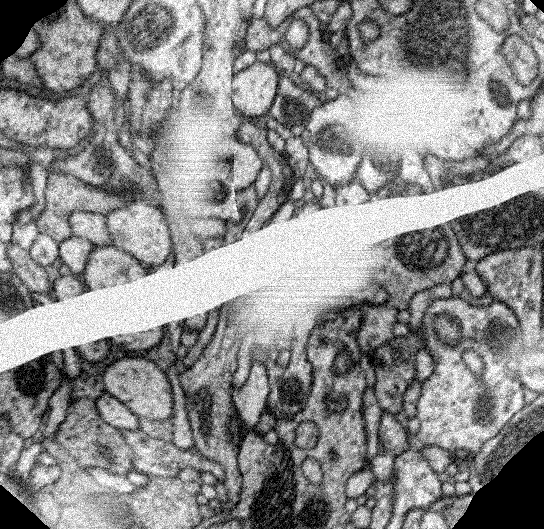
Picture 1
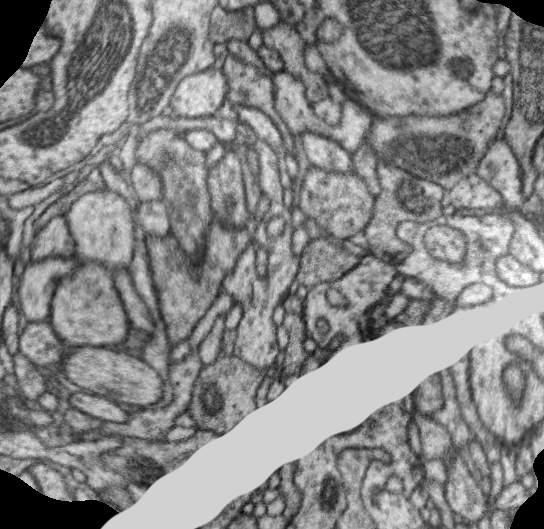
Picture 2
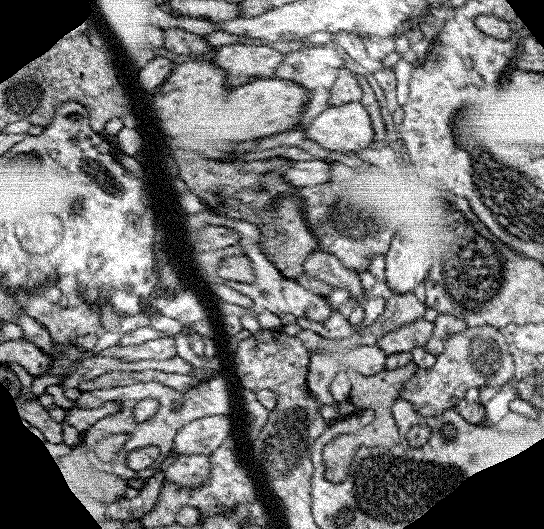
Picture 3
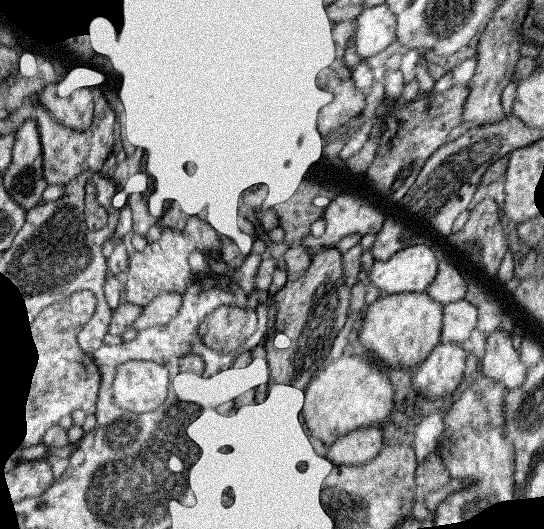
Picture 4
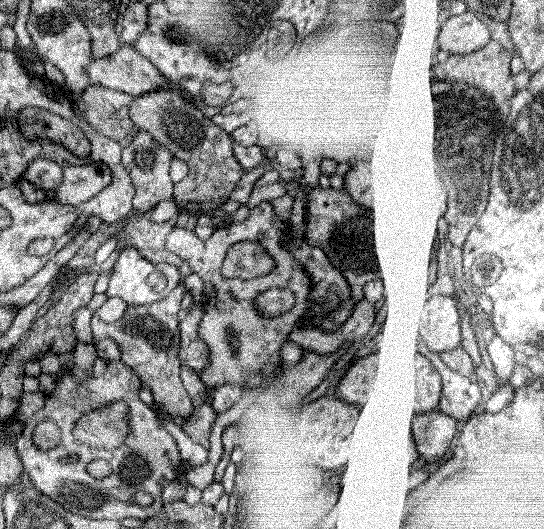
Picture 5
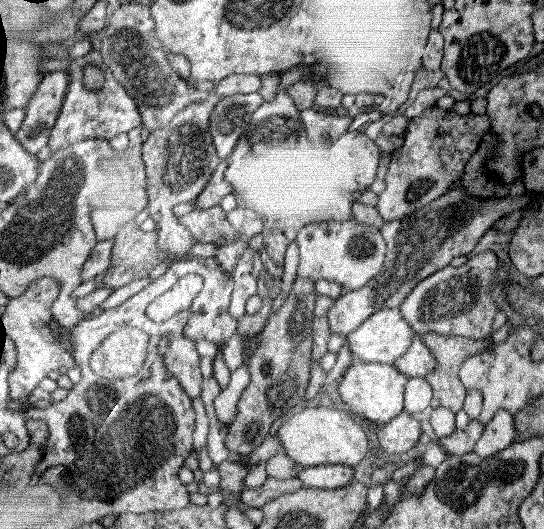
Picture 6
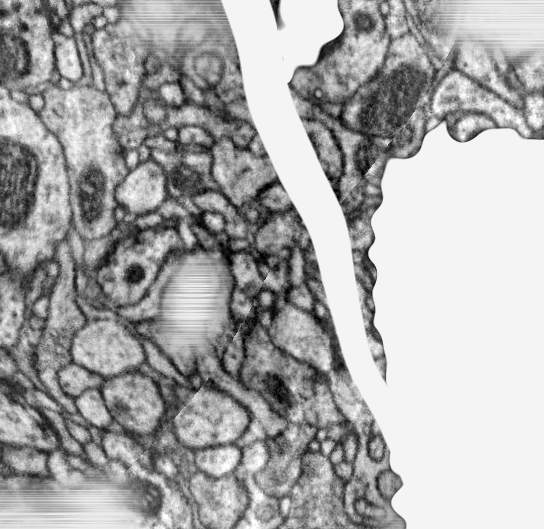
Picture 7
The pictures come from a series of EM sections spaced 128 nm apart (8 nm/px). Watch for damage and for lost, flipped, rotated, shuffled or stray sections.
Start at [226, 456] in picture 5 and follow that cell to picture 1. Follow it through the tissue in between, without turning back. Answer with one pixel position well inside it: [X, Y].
[217, 434]

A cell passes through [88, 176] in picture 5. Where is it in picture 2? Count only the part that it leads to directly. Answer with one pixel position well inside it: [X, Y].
[511, 272]

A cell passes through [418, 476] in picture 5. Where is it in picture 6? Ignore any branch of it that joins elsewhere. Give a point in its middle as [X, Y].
[442, 422]

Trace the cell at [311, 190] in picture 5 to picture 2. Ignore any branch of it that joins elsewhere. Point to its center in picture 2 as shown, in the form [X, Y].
[183, 171]

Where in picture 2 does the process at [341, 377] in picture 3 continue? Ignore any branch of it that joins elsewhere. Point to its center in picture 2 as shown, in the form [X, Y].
[327, 113]

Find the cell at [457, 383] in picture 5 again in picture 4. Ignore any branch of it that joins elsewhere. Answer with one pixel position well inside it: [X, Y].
[458, 319]

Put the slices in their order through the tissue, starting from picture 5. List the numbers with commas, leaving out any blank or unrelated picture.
5, 3, 2, 7, 1, 6, 4

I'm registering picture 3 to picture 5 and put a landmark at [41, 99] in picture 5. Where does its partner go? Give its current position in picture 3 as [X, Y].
[243, 506]

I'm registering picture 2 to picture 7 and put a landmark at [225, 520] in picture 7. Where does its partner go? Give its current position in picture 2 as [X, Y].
[81, 447]

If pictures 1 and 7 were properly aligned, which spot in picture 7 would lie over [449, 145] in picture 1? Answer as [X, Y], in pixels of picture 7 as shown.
[357, 87]

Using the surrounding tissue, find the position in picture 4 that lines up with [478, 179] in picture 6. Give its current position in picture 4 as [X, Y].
[468, 135]

